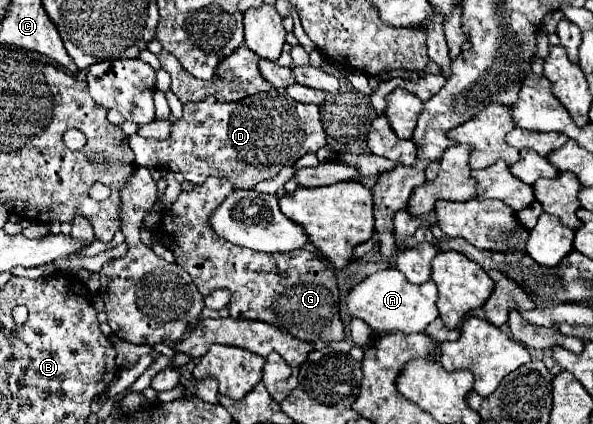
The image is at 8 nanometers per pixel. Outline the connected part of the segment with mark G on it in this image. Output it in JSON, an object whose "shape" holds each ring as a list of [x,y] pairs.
{"shape":[[[210,177],[192,191],[182,191],[178,199],[160,213],[160,221],[152,233],[174,253],[176,263],[194,279],[202,295],[210,295],[216,289],[230,291],[232,297],[228,309],[232,319],[258,319],[308,343],[318,339],[342,341],[344,323],[338,313],[340,289],[326,259],[316,257],[308,249],[290,253],[258,253],[236,247],[226,239],[220,239],[210,227],[210,215],[234,191],[236,187],[232,181],[222,177]]]}

